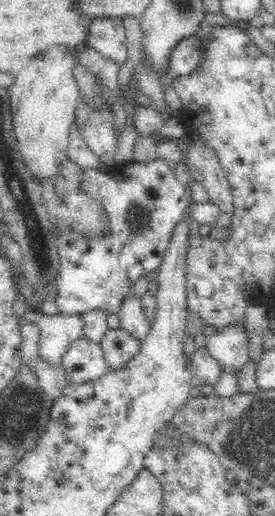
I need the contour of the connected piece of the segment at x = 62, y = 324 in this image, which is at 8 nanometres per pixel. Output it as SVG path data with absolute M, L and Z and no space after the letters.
M29 309L24 322L29 321L40 329L37 342L40 359L53 367L62 366L69 347L82 337L82 316L49 316L40 310Z

